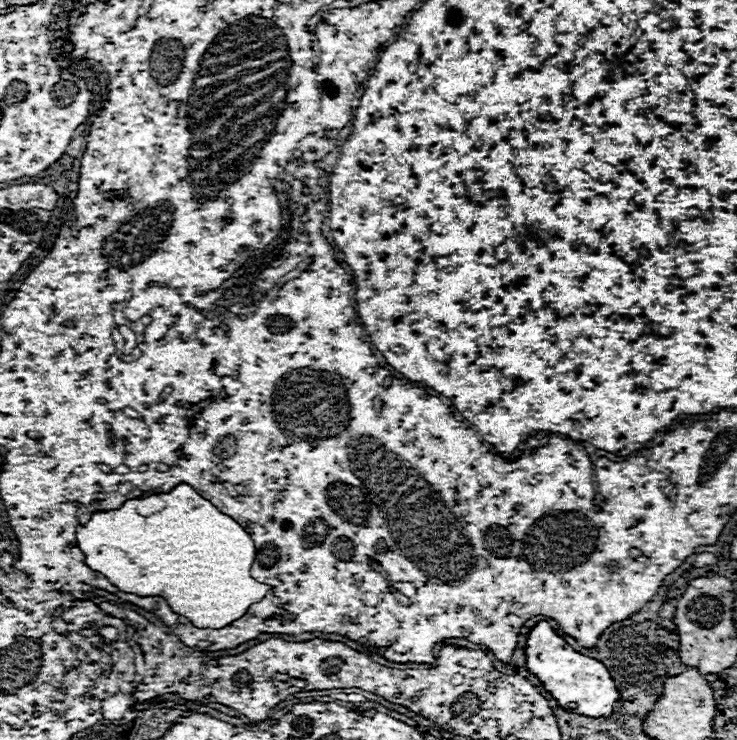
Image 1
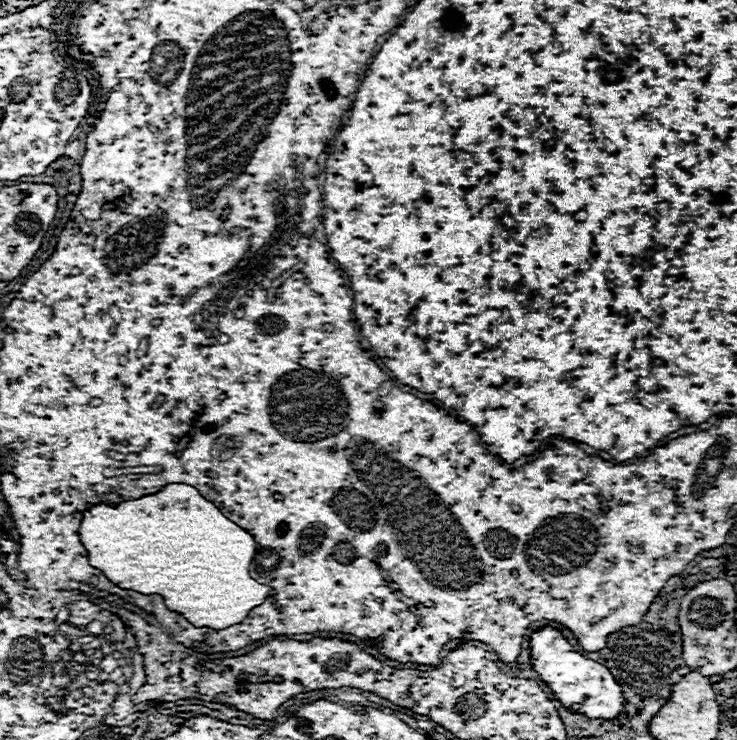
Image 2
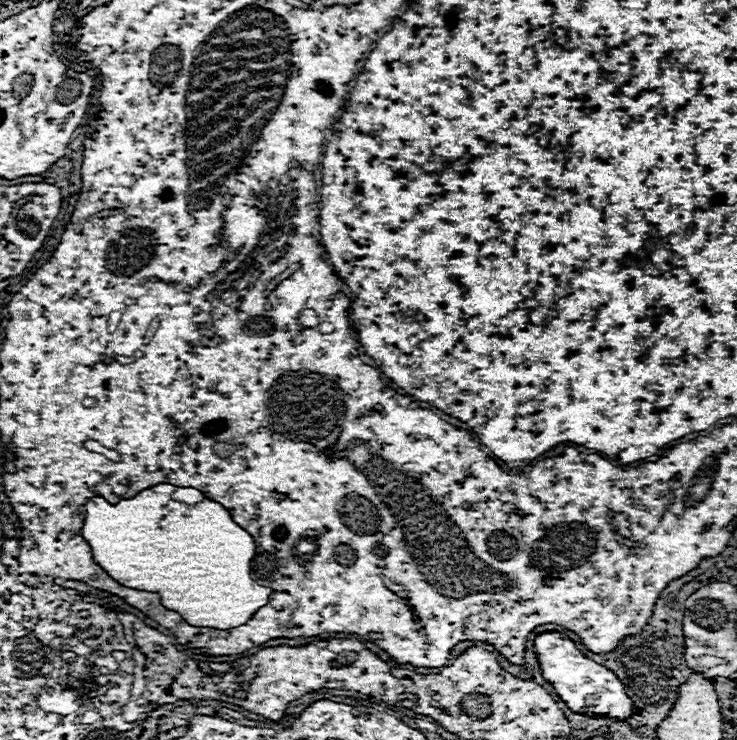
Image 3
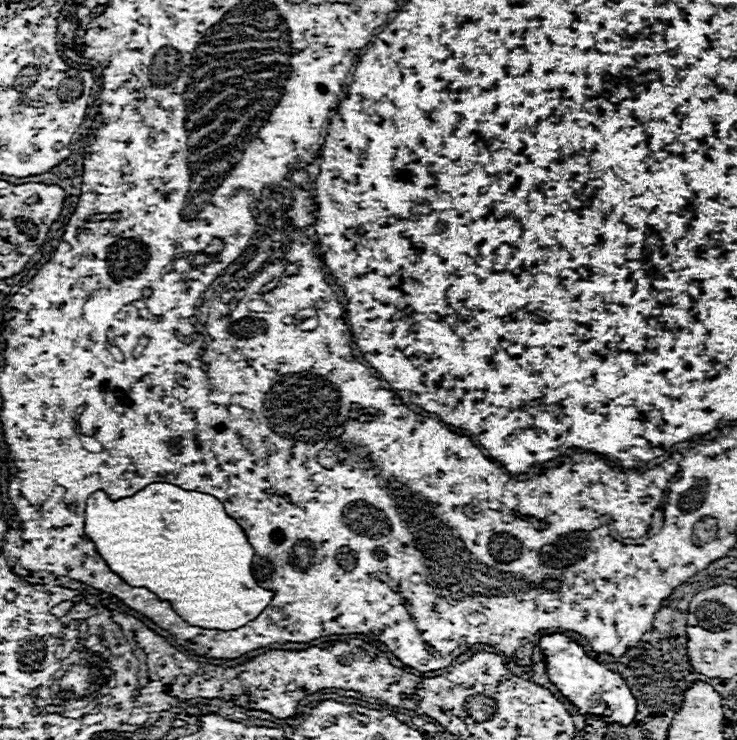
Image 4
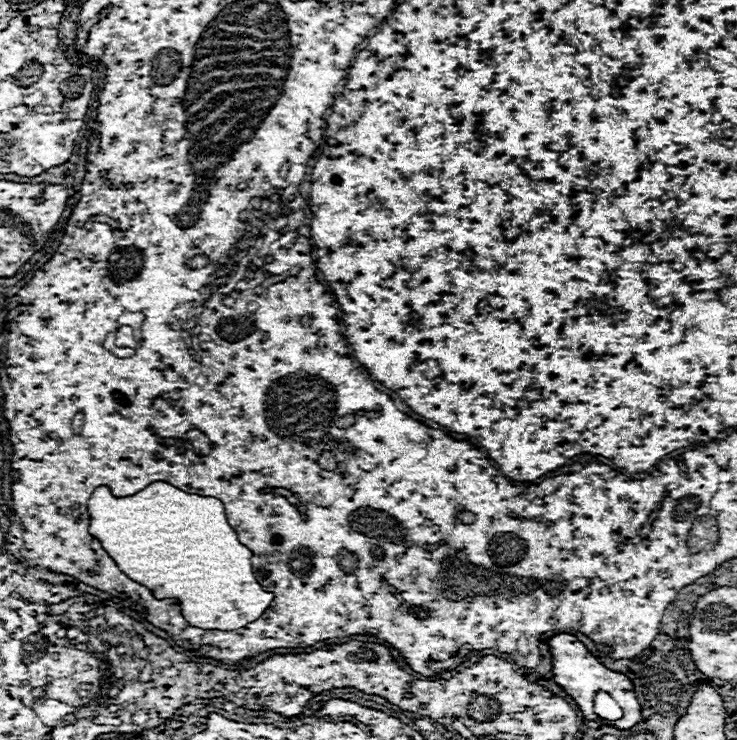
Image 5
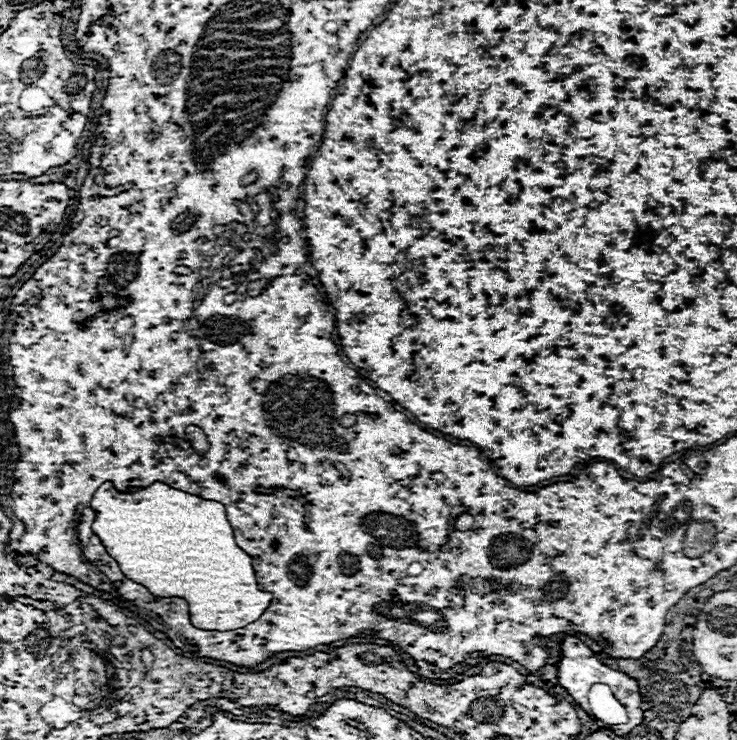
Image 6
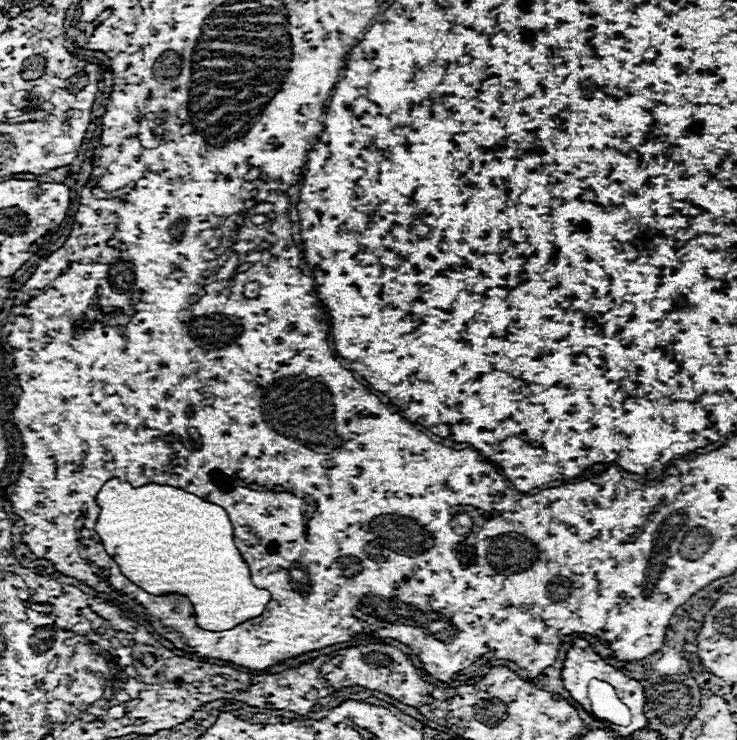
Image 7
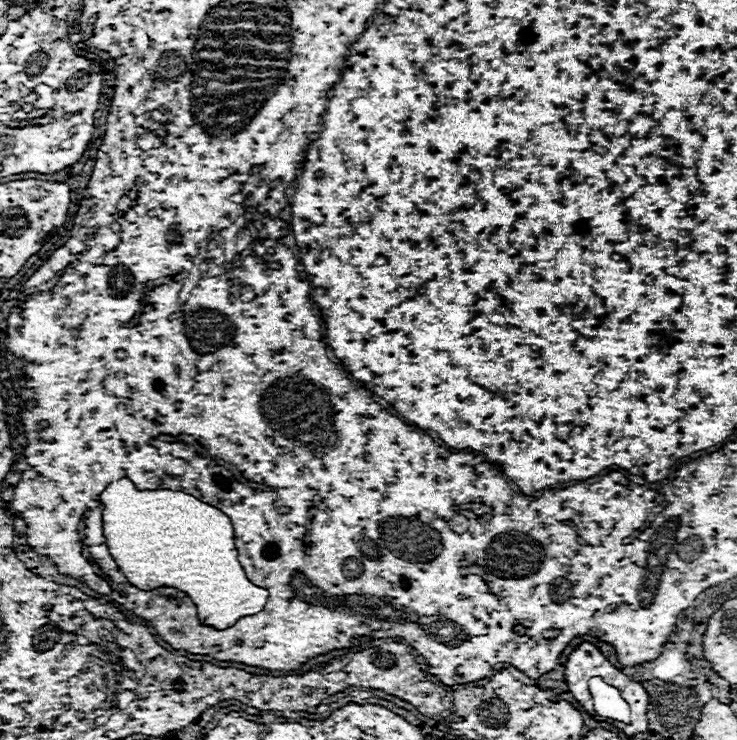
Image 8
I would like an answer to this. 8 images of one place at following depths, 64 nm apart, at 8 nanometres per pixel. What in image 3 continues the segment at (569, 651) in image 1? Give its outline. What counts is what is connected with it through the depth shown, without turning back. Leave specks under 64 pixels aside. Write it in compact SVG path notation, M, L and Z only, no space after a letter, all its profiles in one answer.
M542 632L534 638L534 650L540 662L542 676L554 686L556 694L562 702L572 708L572 712L588 714L588 716L602 716L602 718L616 718L626 720L632 714L632 700L628 698L624 684L618 680L614 672L596 664L594 660L586 658L576 644L564 636L562 632Z

